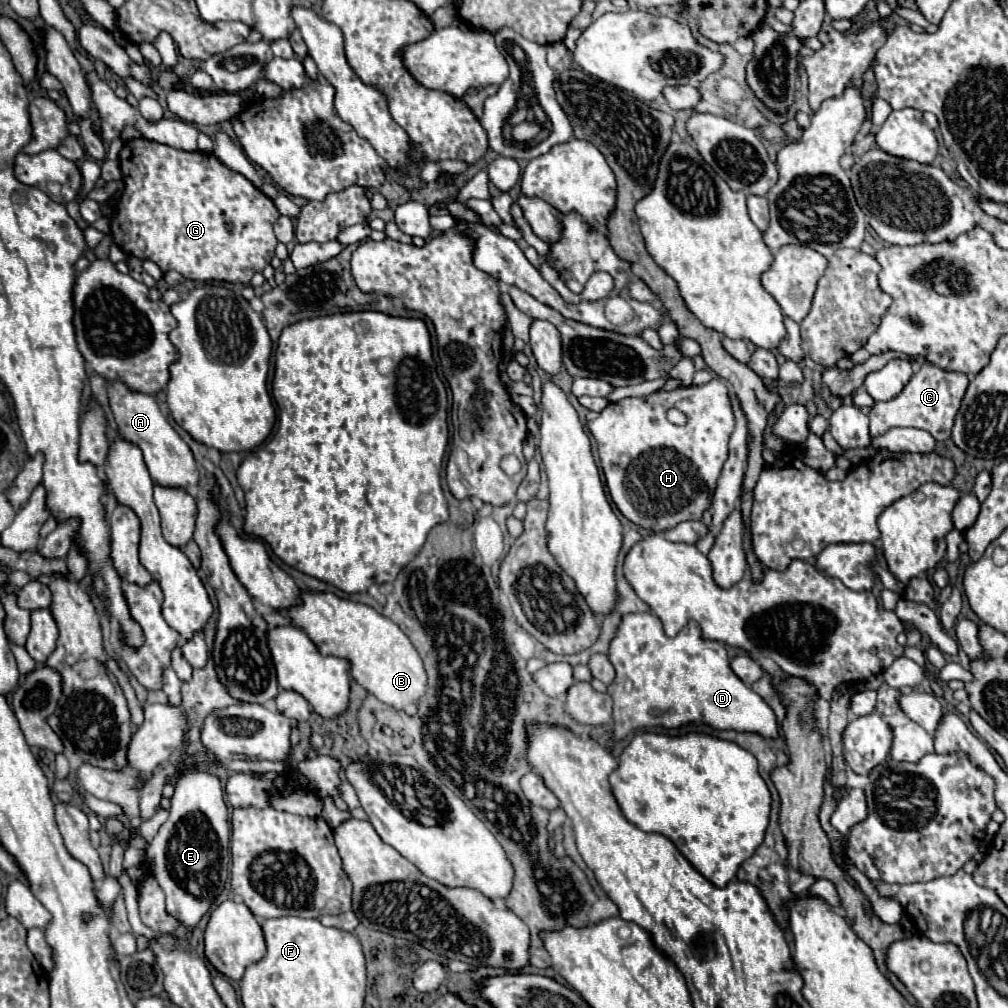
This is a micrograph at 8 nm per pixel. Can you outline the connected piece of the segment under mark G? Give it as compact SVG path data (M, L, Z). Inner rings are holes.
M133 139L123 145L119 163L125 187L113 209L111 237L123 253L151 259L163 273L173 269L193 281L249 283L253 273L263 271L271 263L277 245L273 223L279 219L279 211L249 179L225 167L215 155L203 151L187 153L149 139Z

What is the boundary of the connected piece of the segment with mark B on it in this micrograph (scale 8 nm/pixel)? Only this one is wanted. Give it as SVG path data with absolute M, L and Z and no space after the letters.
M313 591L303 593L301 599L303 599L301 607L291 607L287 611L287 615L311 637L311 641L319 647L319 651L323 655L337 655L337 657L349 659L351 661L351 677L361 687L365 687L371 695L375 695L385 705L391 705L397 711L405 711L411 717L417 715L419 699L427 693L427 673L425 673L423 661L421 661L419 653L415 651L413 643L409 641L409 637L391 619L383 617L381 613L377 613L369 605L339 599L333 593L313 593Z

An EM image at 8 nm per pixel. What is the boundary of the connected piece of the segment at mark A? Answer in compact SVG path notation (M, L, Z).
M109 383L109 405L115 415L119 433L125 441L137 445L149 469L153 483L161 487L193 487L199 483L199 471L189 445L177 435L161 413L157 401L145 393L131 393L123 383Z

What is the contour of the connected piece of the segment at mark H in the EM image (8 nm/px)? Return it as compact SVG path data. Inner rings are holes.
M713 379L705 385L681 387L675 391L655 391L647 397L627 397L617 403L609 403L597 419L587 423L593 433L599 459L605 473L605 481L617 509L633 523L661 533L669 527L679 525L681 521L701 519L703 511L711 505L713 487L717 483L717 475L721 475L721 467L725 463L729 437L735 427L733 411L729 407L729 391L727 387ZM667 409L679 409L687 415L685 425L673 425L667 421Z

